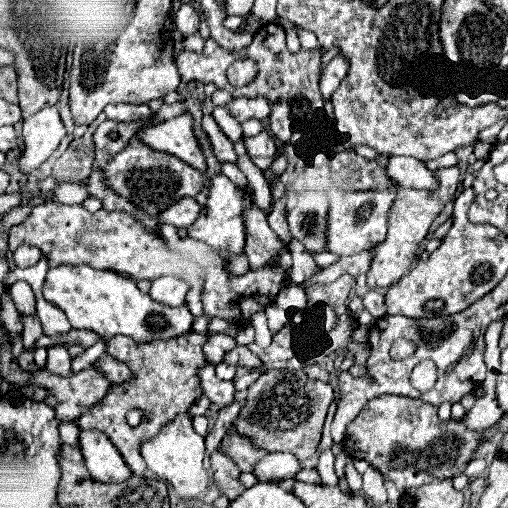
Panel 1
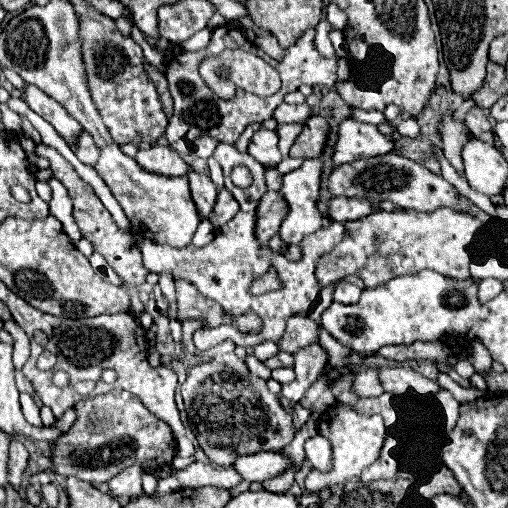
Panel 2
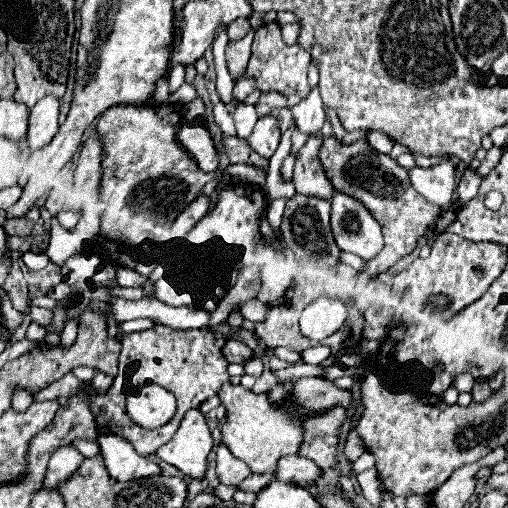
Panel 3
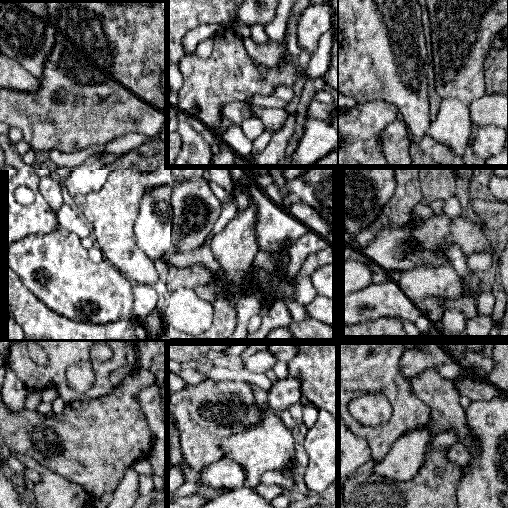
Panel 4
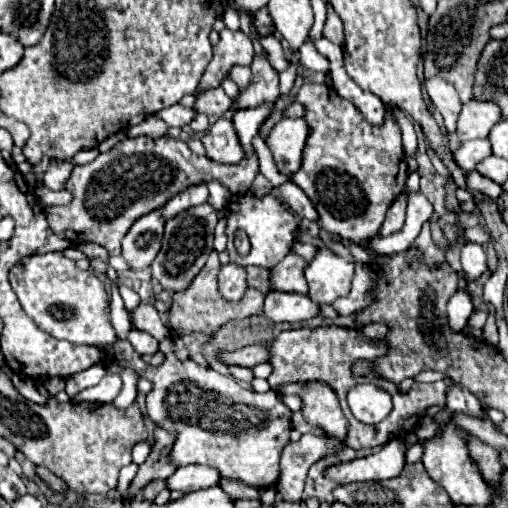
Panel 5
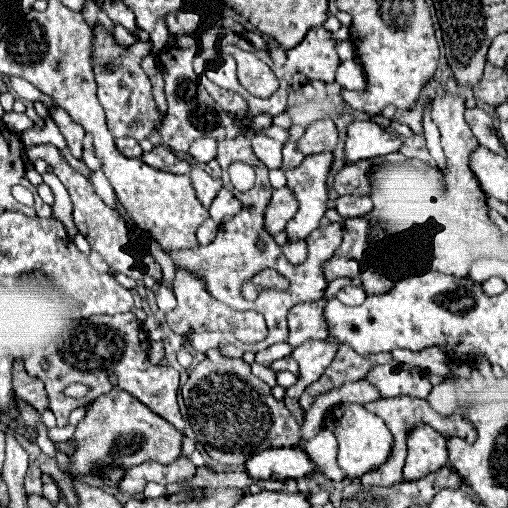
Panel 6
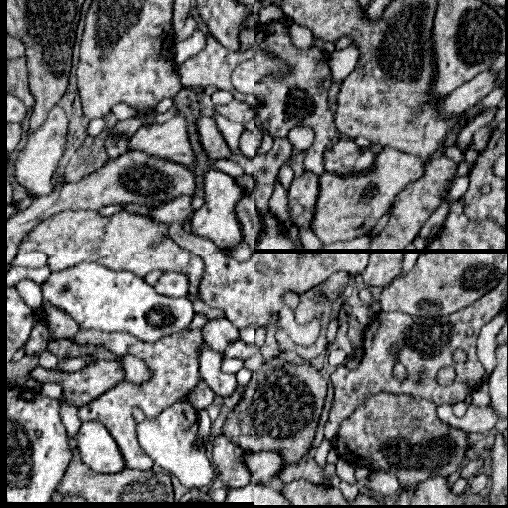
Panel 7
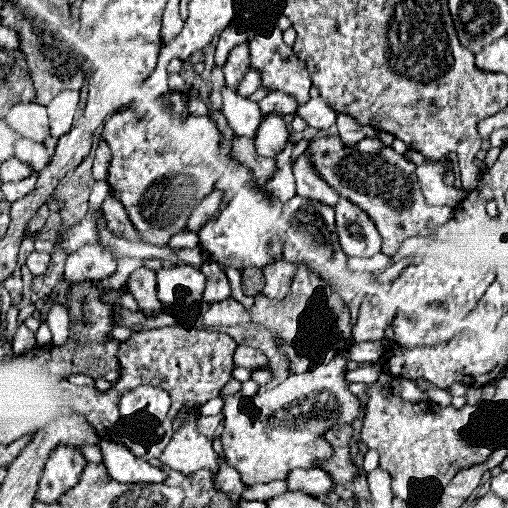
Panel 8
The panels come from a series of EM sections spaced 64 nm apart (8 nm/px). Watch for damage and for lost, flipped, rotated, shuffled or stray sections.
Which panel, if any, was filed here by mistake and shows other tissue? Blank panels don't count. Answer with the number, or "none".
none

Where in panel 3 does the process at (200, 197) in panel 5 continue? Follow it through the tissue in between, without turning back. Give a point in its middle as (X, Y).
(309, 178)

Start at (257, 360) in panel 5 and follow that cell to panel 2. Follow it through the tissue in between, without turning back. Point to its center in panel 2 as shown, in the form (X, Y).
(301, 331)

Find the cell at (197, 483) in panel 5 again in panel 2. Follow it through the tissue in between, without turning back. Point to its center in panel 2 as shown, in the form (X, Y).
(257, 467)

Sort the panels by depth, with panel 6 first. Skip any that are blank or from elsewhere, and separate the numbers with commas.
6, 2, 7, 1, 4, 3, 8, 5

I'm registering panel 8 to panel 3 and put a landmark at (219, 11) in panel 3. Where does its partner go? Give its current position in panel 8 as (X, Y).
(213, 12)

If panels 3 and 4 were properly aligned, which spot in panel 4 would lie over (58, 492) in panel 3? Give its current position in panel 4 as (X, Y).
(461, 488)

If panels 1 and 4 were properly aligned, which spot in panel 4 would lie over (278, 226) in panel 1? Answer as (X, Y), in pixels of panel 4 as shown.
(230, 210)

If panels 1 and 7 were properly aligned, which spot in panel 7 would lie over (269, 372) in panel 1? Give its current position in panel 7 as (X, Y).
(267, 369)

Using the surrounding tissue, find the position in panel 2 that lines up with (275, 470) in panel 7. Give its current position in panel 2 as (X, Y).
(231, 473)

